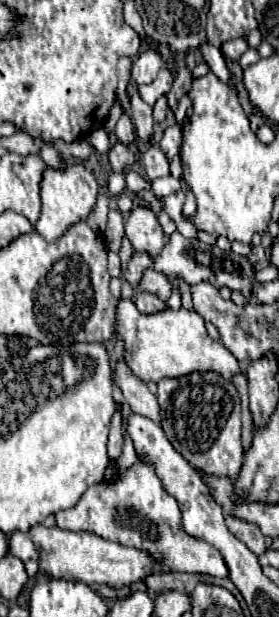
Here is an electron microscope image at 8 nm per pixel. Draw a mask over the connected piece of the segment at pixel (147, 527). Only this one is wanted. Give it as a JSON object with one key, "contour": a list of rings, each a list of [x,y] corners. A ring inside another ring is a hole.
{"contour":[[[136,462],[112,482],[102,480],[90,486],[74,508],[56,512],[56,526],[74,532],[86,530],[122,546],[132,546],[168,566],[172,572],[196,572],[214,578],[224,578],[228,574],[228,568],[216,548],[182,530],[182,512],[176,498],[164,490],[154,468],[144,462]]]}

